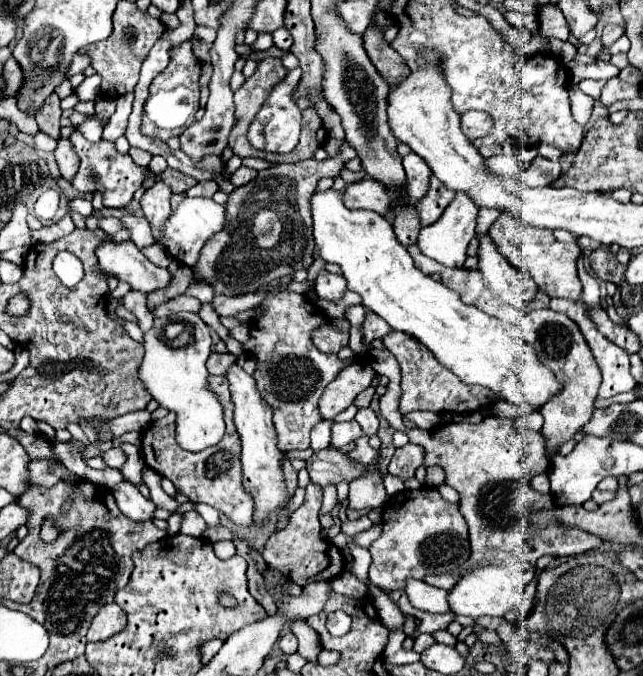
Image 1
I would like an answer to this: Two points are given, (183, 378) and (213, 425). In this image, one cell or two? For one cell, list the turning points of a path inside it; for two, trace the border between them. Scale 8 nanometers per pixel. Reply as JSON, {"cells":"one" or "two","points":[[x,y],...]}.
{"cells":"one","points":[[186,406]]}

